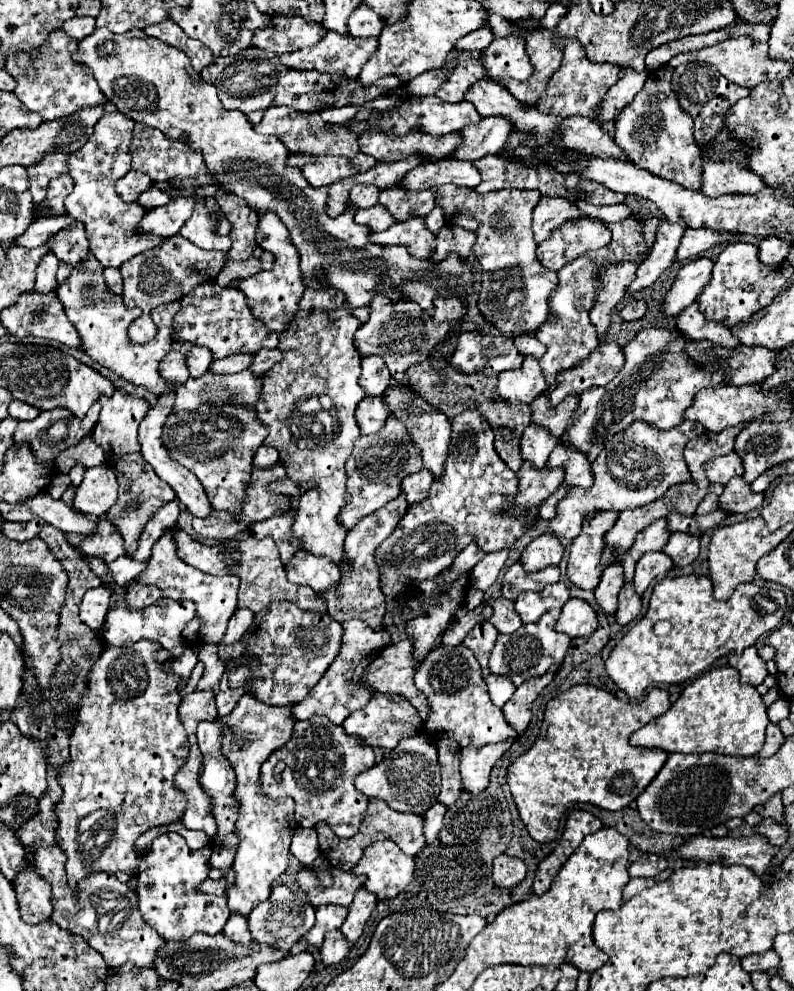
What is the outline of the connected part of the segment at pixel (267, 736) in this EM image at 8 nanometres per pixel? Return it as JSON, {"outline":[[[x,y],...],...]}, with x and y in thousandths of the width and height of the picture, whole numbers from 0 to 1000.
{"outline":[[[310,699],[305,701],[305,705],[300,707],[297,715],[285,721],[285,724],[277,724],[277,728],[282,728],[285,732],[290,732],[287,740],[282,740],[282,760],[287,762],[287,768],[292,768],[292,774],[297,776],[297,804],[302,808],[302,822],[300,822],[300,828],[297,828],[297,841],[302,845],[302,853],[300,853],[300,859],[297,859],[297,867],[295,867],[295,881],[297,881],[297,887],[295,887],[295,893],[290,893],[285,897],[285,905],[287,905],[287,915],[290,915],[290,921],[302,921],[305,925],[312,925],[312,921],[330,909],[335,909],[340,905],[340,891],[355,883],[363,875],[363,861],[365,861],[365,847],[368,847],[368,839],[373,837],[370,832],[365,832],[355,820],[353,820],[353,810],[355,806],[340,806],[330,800],[330,790],[327,790],[327,772],[338,766],[338,762],[360,752],[360,748],[365,746],[368,742],[368,732],[373,730],[370,726],[370,719],[368,719],[368,713],[370,711],[355,711],[355,713],[345,713],[345,711],[335,711],[332,707],[327,707],[322,701],[317,699]]]}

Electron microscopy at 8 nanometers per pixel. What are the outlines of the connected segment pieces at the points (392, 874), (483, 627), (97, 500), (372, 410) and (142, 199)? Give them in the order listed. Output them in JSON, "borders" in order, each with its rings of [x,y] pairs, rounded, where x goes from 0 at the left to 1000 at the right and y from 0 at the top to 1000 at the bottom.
{"borders":[[[[474,849],[458,857],[456,867],[443,875],[446,883],[458,883],[458,897],[479,909],[496,907],[521,887],[521,865],[514,865],[491,849]]],[[[605,627],[597,631],[597,635],[587,641],[587,645],[582,647],[602,665],[612,667],[617,663],[617,657],[622,653],[625,647],[625,633],[620,633],[617,627]]],[[[139,471],[108,473],[103,487],[96,491],[93,512],[116,522],[128,522],[149,504],[149,485]]],[[[458,401],[448,413],[448,423],[451,423],[451,429],[453,429],[453,435],[456,439],[469,439],[469,437],[476,437],[486,423],[489,423],[489,411],[484,409],[481,401]]],[[[191,187],[186,193],[181,193],[176,199],[174,199],[174,205],[181,207],[186,213],[199,209],[199,207],[209,207],[214,203],[214,197],[207,195],[204,191],[199,191],[196,187]]]]}

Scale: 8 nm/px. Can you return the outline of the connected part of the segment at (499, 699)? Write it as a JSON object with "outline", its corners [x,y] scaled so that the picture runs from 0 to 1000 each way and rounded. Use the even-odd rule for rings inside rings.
{"outline":[[[615,681],[612,683],[612,691],[615,691],[615,697],[617,697],[617,705],[632,713],[650,697],[650,693],[645,691],[645,687],[640,683],[630,683],[630,681]]]}

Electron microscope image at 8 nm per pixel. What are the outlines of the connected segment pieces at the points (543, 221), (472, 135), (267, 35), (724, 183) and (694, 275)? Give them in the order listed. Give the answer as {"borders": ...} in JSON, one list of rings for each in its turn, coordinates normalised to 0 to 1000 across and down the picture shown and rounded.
{"borders":[[[[683,199],[670,213],[673,241],[680,245],[693,239],[693,233],[705,229],[715,221],[730,219],[730,211],[710,199]]],[[[610,118],[599,126],[589,126],[589,130],[582,130],[584,144],[569,154],[572,160],[607,160],[610,156],[627,154],[637,140],[640,134],[645,132],[642,122],[637,118]]],[[[345,15],[338,29],[325,29],[320,33],[317,45],[332,51],[345,51],[348,55],[398,45],[413,31],[406,23],[388,21],[385,17],[368,15]]],[[[912,128],[884,150],[884,187],[882,193],[889,199],[907,199],[912,195],[955,195],[962,191],[962,181],[942,171],[942,146],[932,140],[922,140],[922,132]]],[[[879,259],[866,263],[856,273],[854,280],[841,294],[834,314],[839,320],[849,320],[854,314],[866,310],[872,304],[879,302],[879,298],[887,294],[887,290],[894,286],[897,280],[897,261]]]]}

